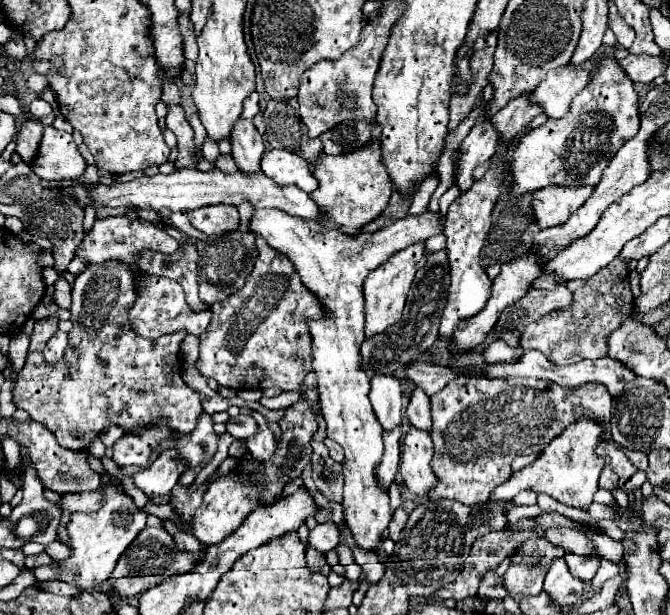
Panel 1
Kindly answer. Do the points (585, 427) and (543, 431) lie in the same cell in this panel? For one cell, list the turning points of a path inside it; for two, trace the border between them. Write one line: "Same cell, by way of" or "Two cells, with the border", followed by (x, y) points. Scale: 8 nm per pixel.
Two cells, with the border (541, 451), (547, 447), (551, 439), (560, 435), (572, 422), (575, 422), (576, 418), (584, 416), (589, 416), (602, 422), (604, 427), (602, 438)

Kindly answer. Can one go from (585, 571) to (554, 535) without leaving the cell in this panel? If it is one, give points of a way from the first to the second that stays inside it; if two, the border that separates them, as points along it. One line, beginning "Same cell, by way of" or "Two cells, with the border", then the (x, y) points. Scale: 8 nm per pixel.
Two cells, with the border (565, 552), (571, 552), (574, 553), (576, 556), (588, 557), (589, 559), (599, 559)

